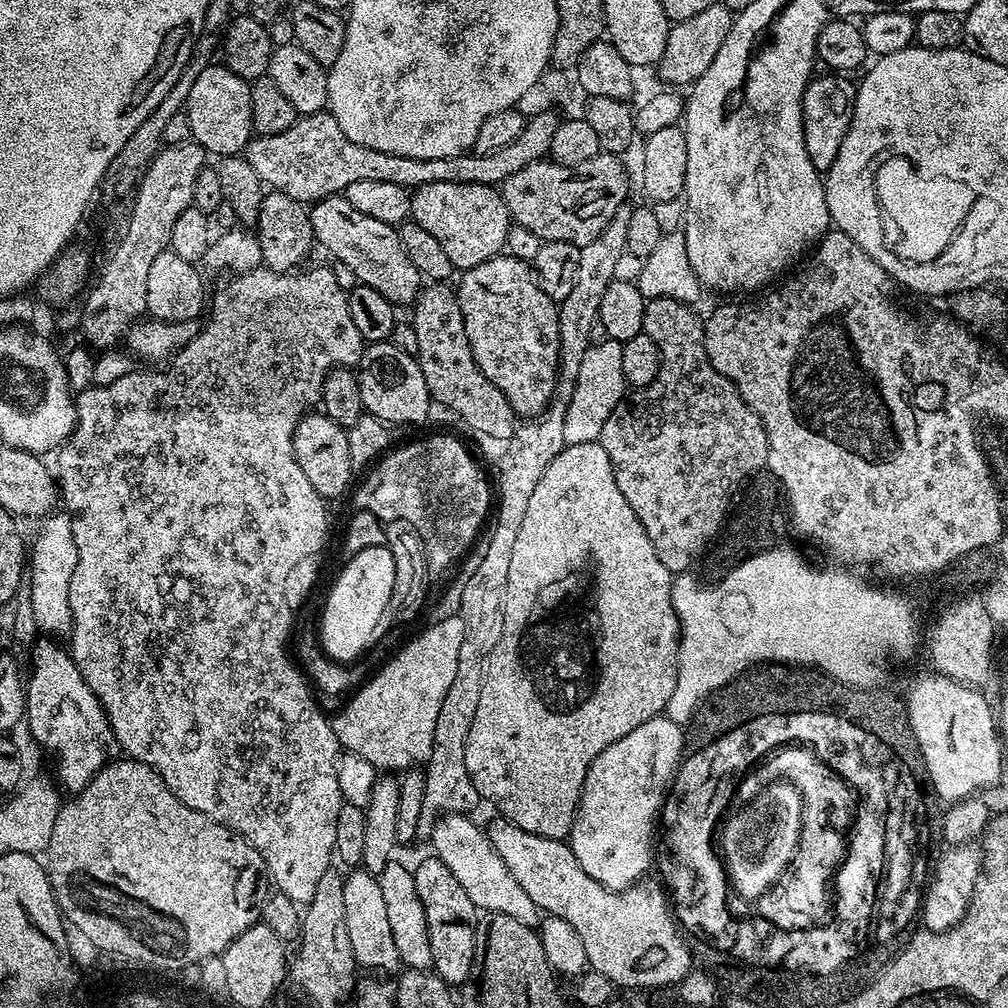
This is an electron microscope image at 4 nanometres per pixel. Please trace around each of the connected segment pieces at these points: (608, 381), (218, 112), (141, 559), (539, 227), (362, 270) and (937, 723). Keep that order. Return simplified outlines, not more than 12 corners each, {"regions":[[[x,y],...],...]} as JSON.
{"regions":[[[589,343],[562,422],[565,444],[599,441],[626,395],[622,343]],[[223,63],[186,90],[191,139],[216,158],[253,139],[250,84]],[[233,275],[75,397],[72,661],[125,757],[297,906],[331,719],[284,649],[328,540],[292,453],[362,341]],[[600,151],[504,180],[509,217],[586,245],[625,207],[628,172]],[[343,194],[315,201],[313,237],[393,306],[422,291],[393,225]],[[937,670],[912,680],[908,721],[943,797],[1001,779],[998,720]]]}

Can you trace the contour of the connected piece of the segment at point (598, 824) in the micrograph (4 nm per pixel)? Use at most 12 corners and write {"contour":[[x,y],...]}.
{"contour":[[666,714],[592,760],[566,843],[604,888],[654,860],[685,755]]}

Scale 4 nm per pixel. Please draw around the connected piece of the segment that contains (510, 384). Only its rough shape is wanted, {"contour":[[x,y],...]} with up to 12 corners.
{"contour":[[501,254],[455,294],[474,362],[516,411],[556,393],[560,309]]}

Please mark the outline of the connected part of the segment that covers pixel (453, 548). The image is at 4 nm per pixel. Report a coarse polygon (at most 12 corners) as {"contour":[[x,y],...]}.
{"contour":[[452,436],[381,455],[355,507],[410,522],[427,571],[467,557],[494,492]]}

